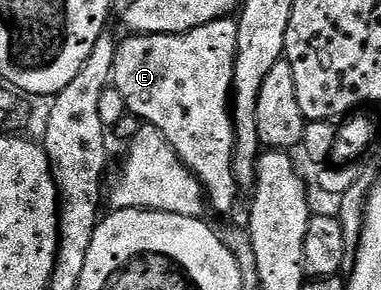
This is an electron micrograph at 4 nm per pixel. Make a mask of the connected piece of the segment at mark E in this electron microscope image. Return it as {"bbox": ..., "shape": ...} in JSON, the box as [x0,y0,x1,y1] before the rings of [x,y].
{"bbox":[111,17,239,214],"shape":[[[232,17],[220,18],[211,24],[203,24],[199,28],[189,30],[185,34],[139,34],[129,36],[125,43],[118,45],[115,52],[115,64],[113,65],[113,76],[111,79],[112,89],[119,92],[125,101],[125,109],[128,113],[140,118],[146,126],[153,126],[171,144],[171,148],[179,156],[179,160],[186,166],[192,174],[197,175],[201,182],[201,187],[205,189],[205,197],[208,205],[213,206],[219,213],[225,214],[237,202],[239,187],[233,175],[233,145],[235,136],[233,135],[233,116],[231,113],[231,91],[233,89],[233,69],[235,68],[237,40],[237,22]]]}

